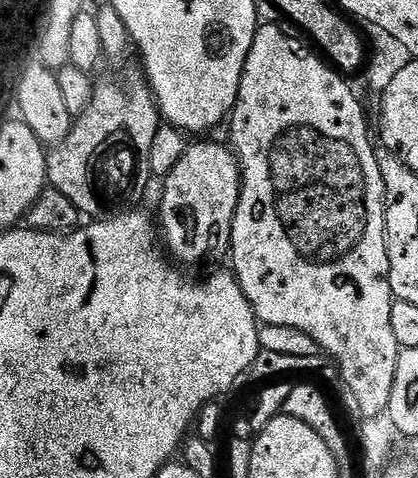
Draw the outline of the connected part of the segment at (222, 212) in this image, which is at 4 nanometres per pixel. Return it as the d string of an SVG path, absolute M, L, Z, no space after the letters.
M205 139L186 146L182 157L162 182L157 227L164 250L178 264L193 263L215 250L223 254L228 250L240 201L242 177L234 150L226 144L201 140Z

